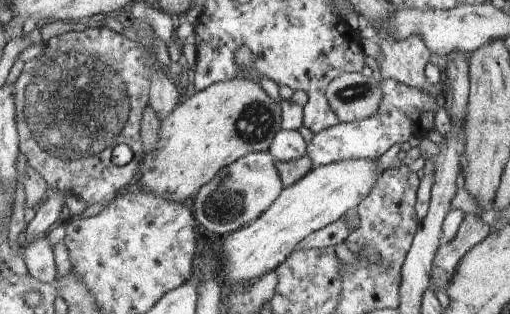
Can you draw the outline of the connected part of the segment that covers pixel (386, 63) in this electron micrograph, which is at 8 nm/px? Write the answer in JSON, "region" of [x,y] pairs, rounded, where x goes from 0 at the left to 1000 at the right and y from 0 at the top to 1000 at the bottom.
{"region":[[[806,111],[794,127],[773,134],[743,121],[741,134],[747,172],[739,197],[749,252],[775,252],[784,264],[835,287],[851,312],[869,318],[859,303],[857,274],[833,236],[845,156],[825,111]]]}

